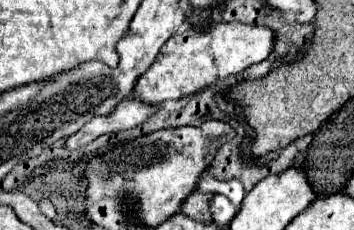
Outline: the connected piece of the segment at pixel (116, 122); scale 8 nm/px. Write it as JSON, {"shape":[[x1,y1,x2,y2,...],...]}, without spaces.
{"shape":[[128,97,124,99,116,111,110,115,110,117,96,117,92,119,90,123,86,123,78,133,74,133,72,137,66,139,66,145,68,149,78,149,82,145,88,145,90,141,94,141,96,137,100,135,106,135,106,133,118,133,118,131,124,131,124,129,132,129,132,127,138,127,142,125,154,111,158,109,158,105,148,105,140,99,134,99,134,97]]}

